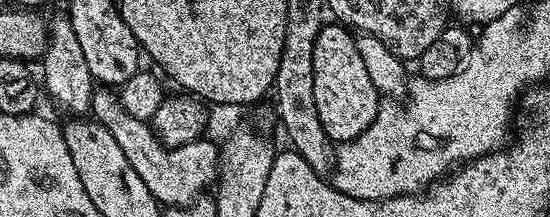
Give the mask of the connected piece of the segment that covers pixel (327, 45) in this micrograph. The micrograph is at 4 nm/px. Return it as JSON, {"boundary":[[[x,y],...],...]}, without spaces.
{"boundary":[[[325,24],[318,32],[318,40],[314,40],[314,108],[318,108],[318,120],[322,120],[322,128],[333,143],[353,142],[374,120],[378,108],[382,104],[382,95],[376,90],[366,65],[358,52],[358,44],[353,31],[343,24]]]}

